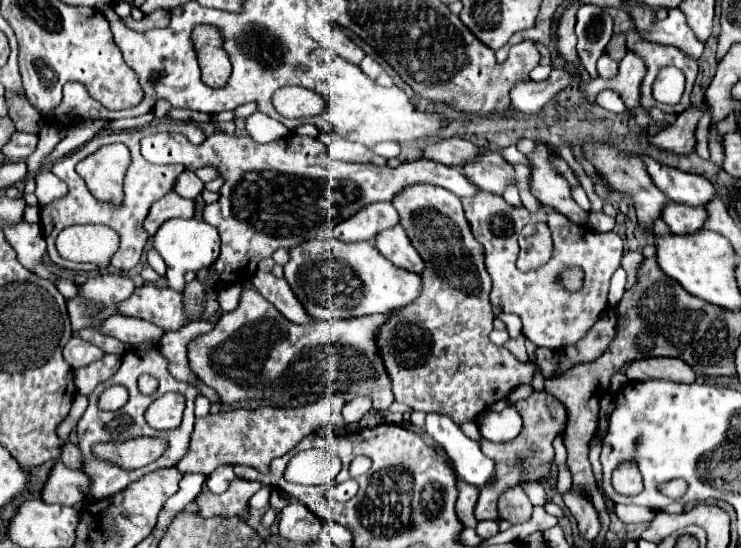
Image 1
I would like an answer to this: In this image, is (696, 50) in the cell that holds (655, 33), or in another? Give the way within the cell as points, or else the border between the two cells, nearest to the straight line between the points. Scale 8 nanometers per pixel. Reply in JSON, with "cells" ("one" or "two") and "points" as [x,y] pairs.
{"cells":"one","points":[[676,38]]}

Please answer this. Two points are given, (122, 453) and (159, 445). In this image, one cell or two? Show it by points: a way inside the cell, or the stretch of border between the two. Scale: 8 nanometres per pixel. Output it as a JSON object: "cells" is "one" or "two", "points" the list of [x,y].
{"cells":"one","points":[[140,448]]}

